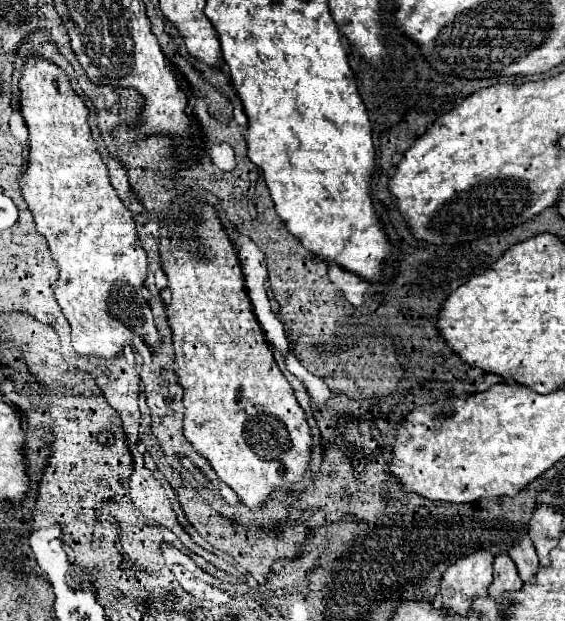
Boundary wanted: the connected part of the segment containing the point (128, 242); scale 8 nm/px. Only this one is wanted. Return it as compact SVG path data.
M27 59L23 75L19 79L19 89L21 115L29 129L29 165L21 175L21 189L35 217L37 231L47 239L51 259L59 269L55 299L61 305L67 321L71 323L73 349L79 355L105 361L115 361L123 355L125 347L135 347L135 339L145 343L149 349L159 349L163 345L163 339L157 333L153 313L145 297L145 279L149 273L147 253L137 237L133 213L123 205L109 183L107 167L101 161L101 155L89 131L89 109L71 89L65 71L45 59Z

